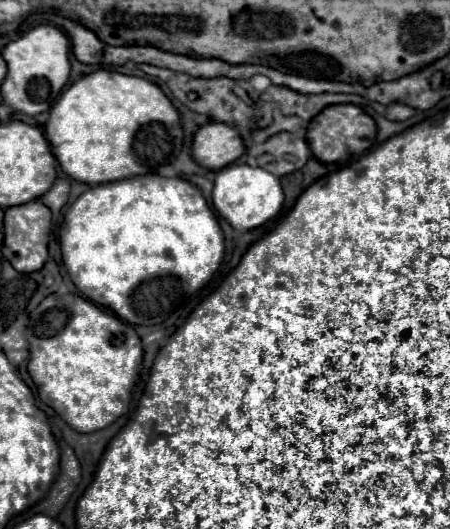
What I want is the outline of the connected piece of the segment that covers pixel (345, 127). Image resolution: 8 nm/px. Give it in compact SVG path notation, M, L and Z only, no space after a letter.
M331 105L325 107L307 129L307 143L313 151L313 155L321 163L333 163L333 161L347 161L349 157L359 157L367 149L373 147L377 135L375 121L363 113L357 105Z

